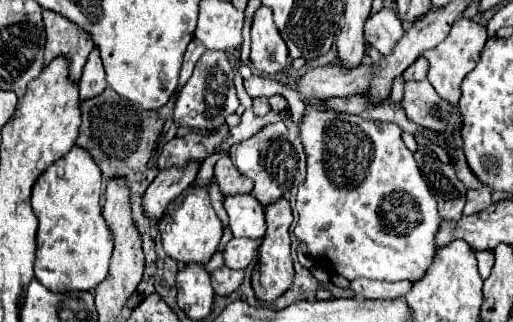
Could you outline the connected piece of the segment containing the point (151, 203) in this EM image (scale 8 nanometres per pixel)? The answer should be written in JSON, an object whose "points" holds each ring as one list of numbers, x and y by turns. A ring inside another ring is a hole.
{"points":[[190,165,190,169,166,169,166,173,158,173,142,197,144,215,160,221,178,193,184,193,186,187,192,185,198,167,200,165]]}

